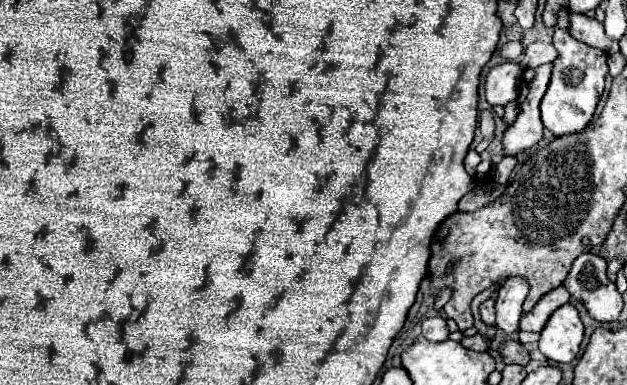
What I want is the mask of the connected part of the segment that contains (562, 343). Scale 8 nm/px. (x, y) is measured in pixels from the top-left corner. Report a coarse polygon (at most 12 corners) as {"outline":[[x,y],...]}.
{"outline":[[572,304],[560,306],[540,334],[540,352],[572,362],[584,324]]}

